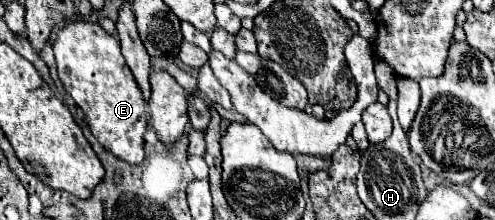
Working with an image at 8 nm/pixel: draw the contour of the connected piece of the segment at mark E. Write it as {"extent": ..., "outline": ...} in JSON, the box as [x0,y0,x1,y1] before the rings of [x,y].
{"extent":[54,22,148,164],"outline":[[[70,22],[58,32],[54,56],[58,76],[66,92],[86,114],[94,138],[124,162],[140,164],[144,160],[144,132],[148,130],[148,112],[142,92],[120,54],[120,42],[110,36],[98,22]]]}

